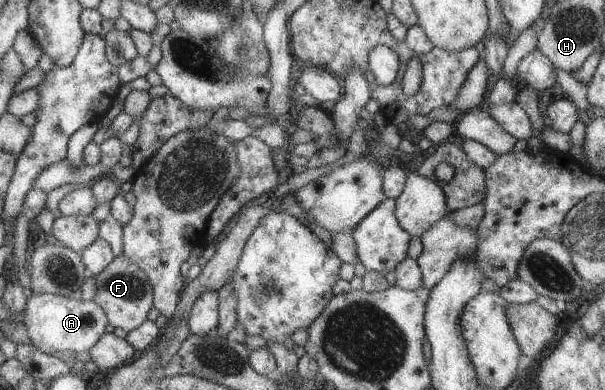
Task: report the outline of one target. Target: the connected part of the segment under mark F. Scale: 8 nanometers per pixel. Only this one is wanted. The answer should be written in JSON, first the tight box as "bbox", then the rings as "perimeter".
{"bbox":[91,254,153,331],"perimeter":[[[118,254],[91,279],[96,284],[92,300],[102,308],[106,315],[109,329],[122,328],[131,331],[146,320],[148,310],[153,307],[152,285],[143,270],[130,262],[124,254]]]}

